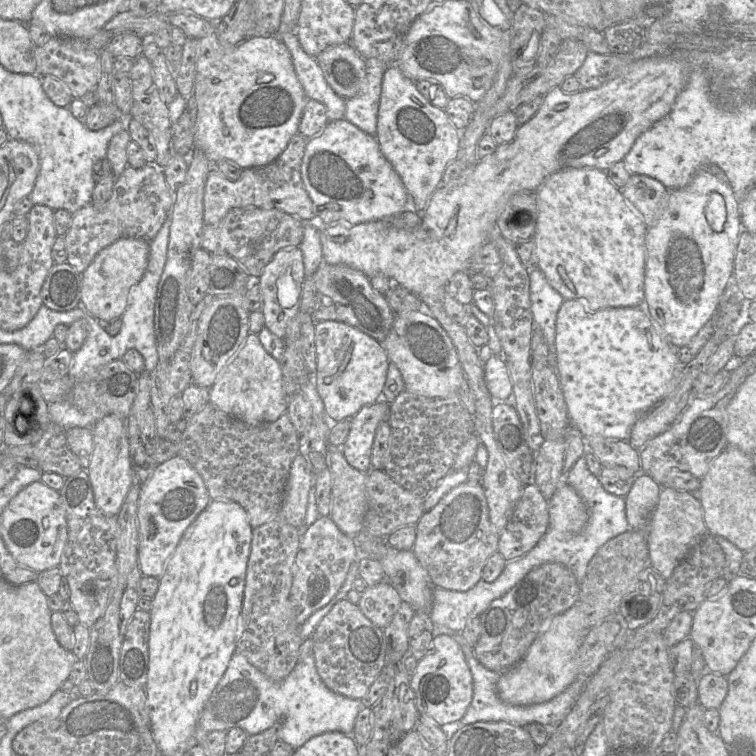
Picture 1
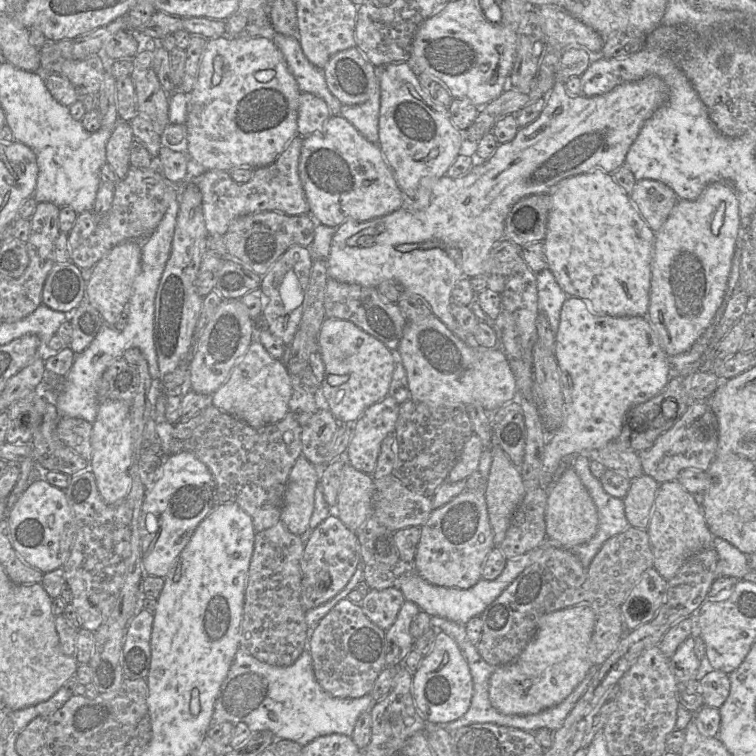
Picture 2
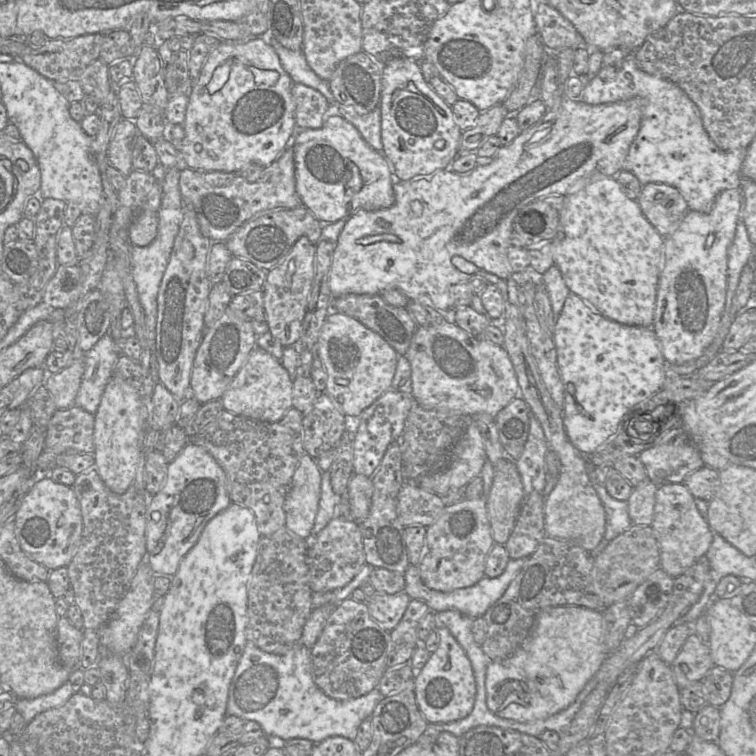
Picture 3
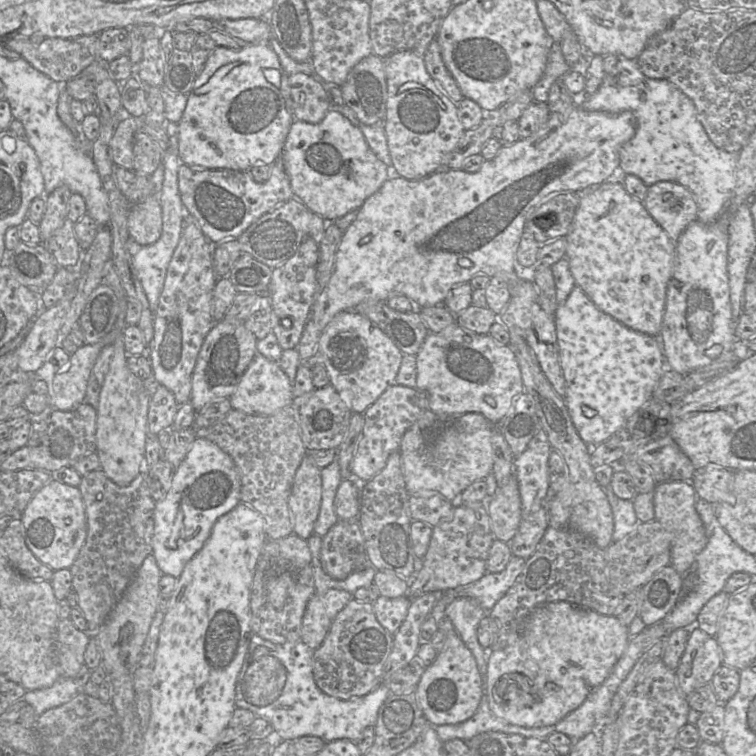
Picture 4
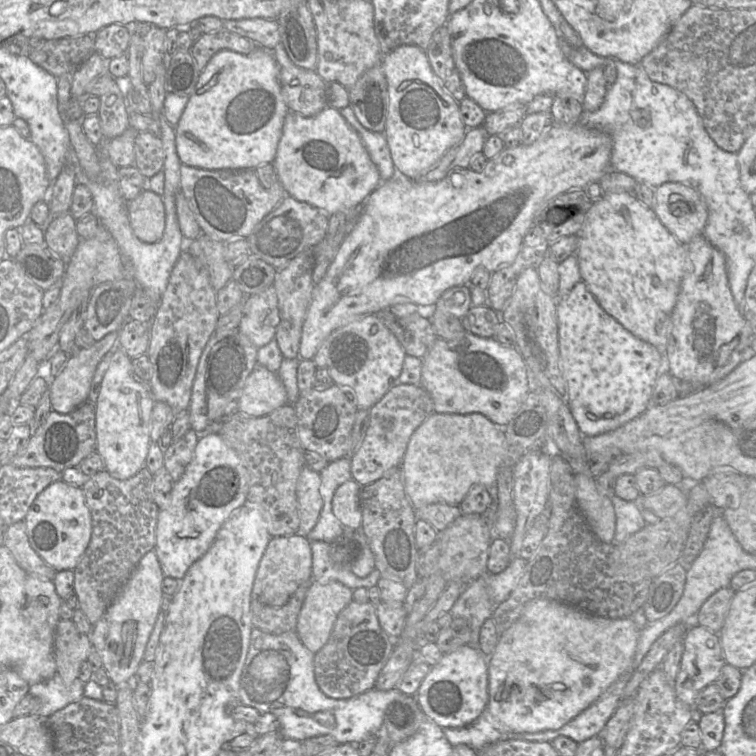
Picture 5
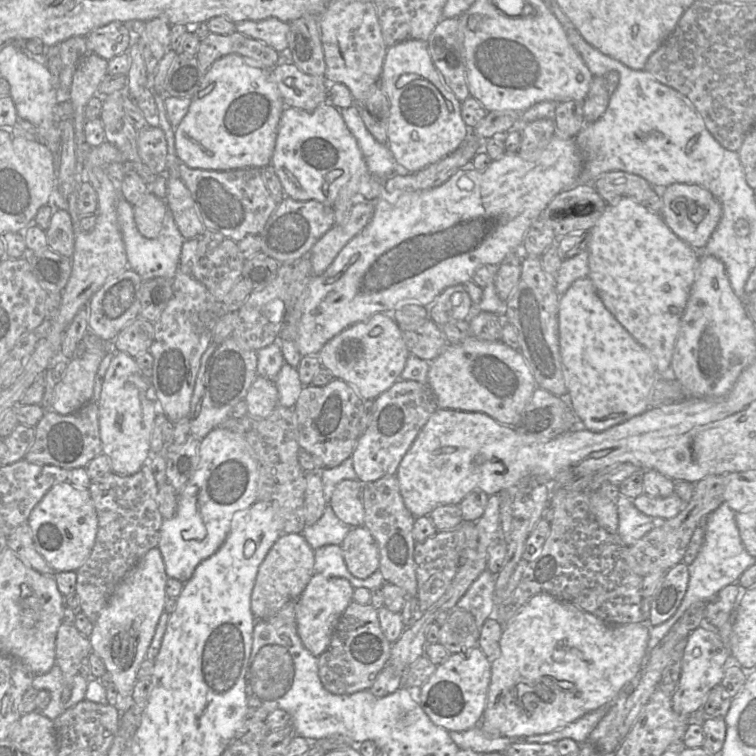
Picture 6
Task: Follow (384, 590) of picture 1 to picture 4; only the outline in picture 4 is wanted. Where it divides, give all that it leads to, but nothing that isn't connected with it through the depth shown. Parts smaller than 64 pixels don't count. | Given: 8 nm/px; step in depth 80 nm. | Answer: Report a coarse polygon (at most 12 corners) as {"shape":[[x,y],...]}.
{"shape":[[380,595],[372,606],[377,621],[393,635],[411,599]]}

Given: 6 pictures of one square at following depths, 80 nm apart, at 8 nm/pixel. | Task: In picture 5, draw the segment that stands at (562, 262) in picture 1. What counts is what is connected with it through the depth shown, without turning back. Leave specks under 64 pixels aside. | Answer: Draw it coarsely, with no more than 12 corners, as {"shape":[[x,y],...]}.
{"shape":[[633,193],[594,200],[582,281],[666,354],[686,246]]}

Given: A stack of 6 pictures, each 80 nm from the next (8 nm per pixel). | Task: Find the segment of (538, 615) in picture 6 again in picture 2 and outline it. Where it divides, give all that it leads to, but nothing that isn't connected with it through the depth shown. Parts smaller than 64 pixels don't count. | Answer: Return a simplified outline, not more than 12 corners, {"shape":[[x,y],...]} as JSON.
{"shape":[[589,604],[544,615],[517,659],[494,669],[491,705],[531,715],[593,667]]}

